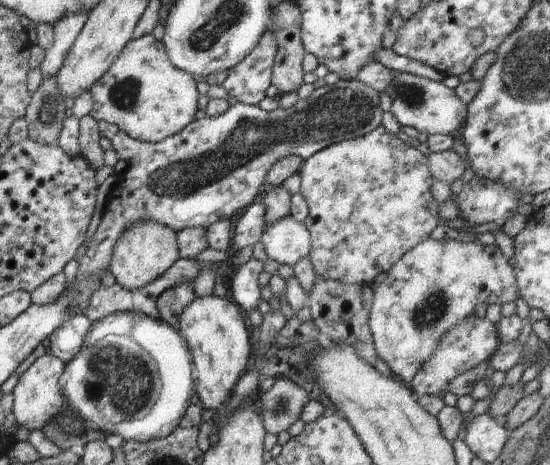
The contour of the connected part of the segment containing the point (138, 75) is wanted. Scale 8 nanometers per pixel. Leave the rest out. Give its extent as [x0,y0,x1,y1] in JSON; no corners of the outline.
[89,34,200,143]

